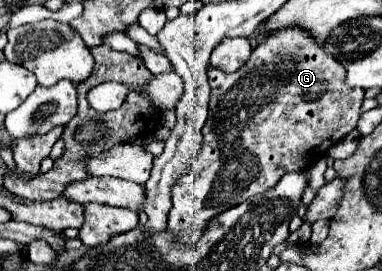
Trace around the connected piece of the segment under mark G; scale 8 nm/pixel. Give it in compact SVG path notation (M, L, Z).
M281 29L271 33L235 73L223 73L209 65L207 75L211 101L209 117L203 127L201 155L197 161L189 163L187 173L181 175L173 187L173 207L167 221L167 229L177 241L187 245L199 241L199 235L203 235L211 217L243 203L247 197L265 193L275 187L275 181L285 173L303 171L325 157L331 145L355 129L363 103L363 89L349 89L345 85L345 69L303 29Z

